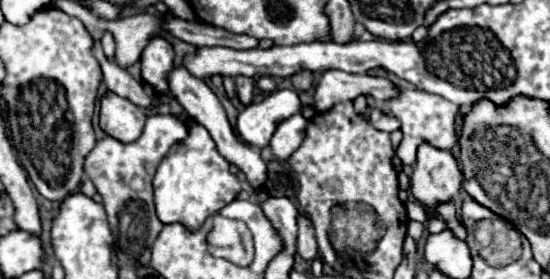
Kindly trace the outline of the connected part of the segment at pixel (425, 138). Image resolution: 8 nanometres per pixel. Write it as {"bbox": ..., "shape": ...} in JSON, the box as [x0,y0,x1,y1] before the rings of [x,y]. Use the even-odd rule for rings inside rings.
{"bbox":[380,88,458,166],"shape":[[[400,88],[398,96],[384,100],[380,104],[380,110],[384,114],[390,114],[400,120],[400,130],[403,138],[396,150],[395,155],[401,160],[404,166],[410,166],[416,162],[416,152],[420,144],[430,144],[438,150],[450,150],[456,144],[456,114],[458,106],[452,102],[446,102],[444,98],[438,98],[434,94],[422,92],[422,90],[410,90],[410,88]]]}

